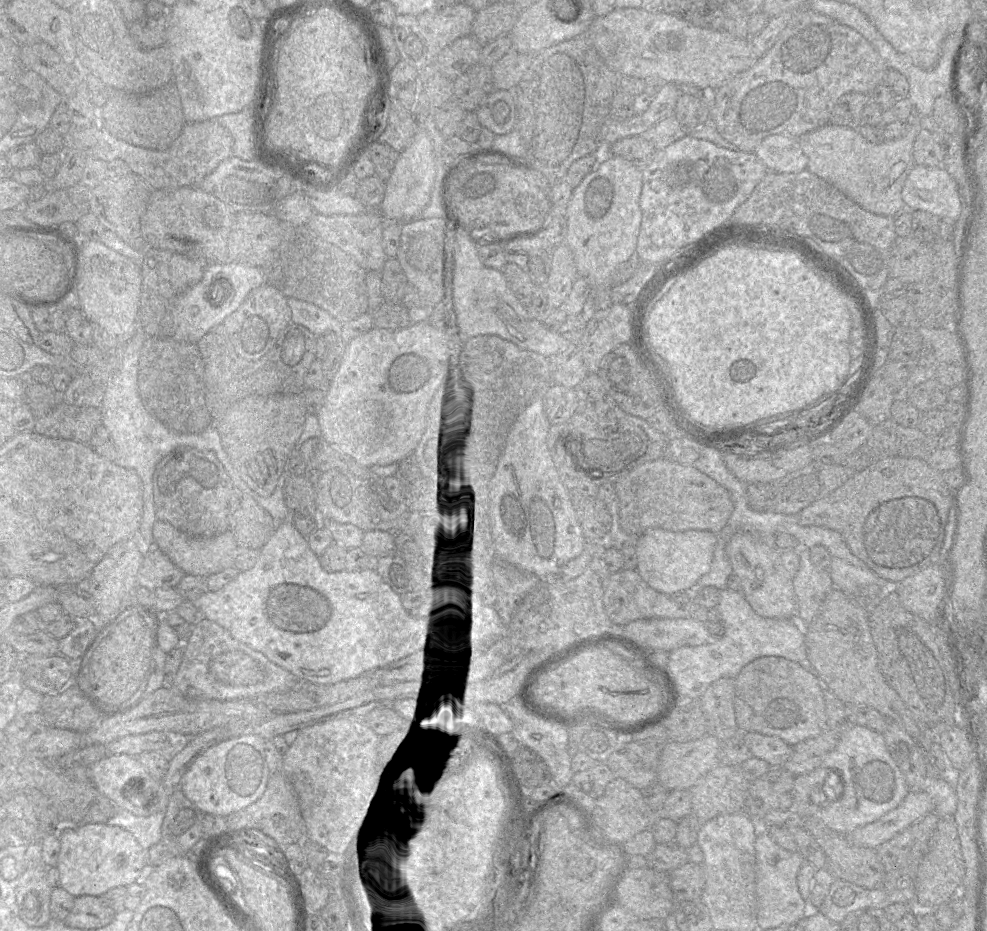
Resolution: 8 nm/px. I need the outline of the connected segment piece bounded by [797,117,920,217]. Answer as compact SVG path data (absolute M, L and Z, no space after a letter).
M917 117L912 118L907 121L907 132L901 138L885 141L882 144L872 144L859 134L857 128L828 123L797 139L804 154L808 157L808 171L832 185L862 209L876 215L895 217L905 209L901 191L908 174L915 166L912 149L919 130Z

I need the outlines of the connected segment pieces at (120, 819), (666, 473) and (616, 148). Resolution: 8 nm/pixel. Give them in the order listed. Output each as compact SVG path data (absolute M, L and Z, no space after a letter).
M118 809L106 823L130 831L144 849L149 849L162 839L165 817L166 812L142 816L126 809Z
M667 457L648 461L621 476L615 483L620 525L630 536L642 536L652 528L681 532L705 530L718 534L728 523L734 505L729 491L694 465L683 465Z
M631 136L612 144L610 152L612 155L620 156L638 168L644 169L653 161L657 149L643 136Z

